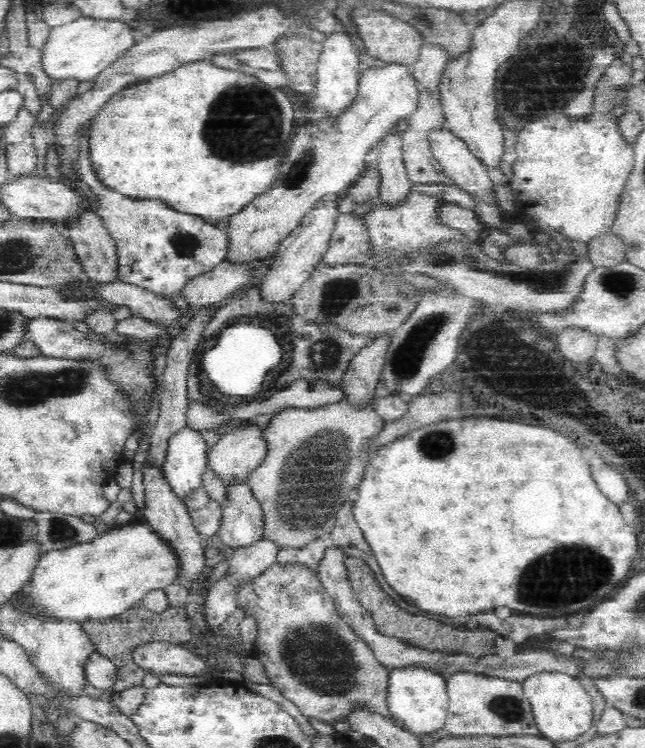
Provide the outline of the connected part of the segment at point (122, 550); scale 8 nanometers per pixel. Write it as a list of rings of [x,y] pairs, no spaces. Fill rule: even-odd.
[[[133,519],[88,542],[47,551],[27,584],[31,584],[32,597],[41,612],[82,623],[127,612],[140,603],[147,592],[163,591],[176,583],[182,572],[183,560],[175,545],[150,523],[143,524]]]

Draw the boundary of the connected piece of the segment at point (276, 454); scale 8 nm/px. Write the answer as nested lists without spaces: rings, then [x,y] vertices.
[[[376,385],[372,400],[364,404],[343,401],[335,406],[318,409],[290,408],[278,412],[272,418],[264,432],[267,432],[271,444],[263,464],[246,477],[255,499],[263,512],[263,534],[274,539],[278,546],[303,545],[313,538],[328,537],[335,525],[337,510],[349,500],[350,495],[364,481],[370,458],[378,449],[376,440],[380,440],[388,423],[375,410],[375,403],[388,397],[388,390]]]

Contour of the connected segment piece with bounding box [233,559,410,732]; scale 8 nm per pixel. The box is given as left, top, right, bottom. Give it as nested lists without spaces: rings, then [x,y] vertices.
[[[274,560],[260,574],[233,586],[237,610],[256,622],[256,640],[252,654],[262,662],[268,684],[288,702],[292,702],[304,718],[312,718],[326,726],[347,722],[356,712],[380,716],[406,732],[404,720],[396,717],[388,704],[390,670],[382,666],[369,646],[337,613],[335,604],[323,587],[317,569],[298,562]]]

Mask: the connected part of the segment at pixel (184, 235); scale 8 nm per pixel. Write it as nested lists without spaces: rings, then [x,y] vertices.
[[[92,120],[78,124],[76,128],[75,153],[67,162],[67,172],[86,184],[92,194],[99,198],[99,216],[104,223],[104,228],[116,243],[118,253],[118,264],[120,265],[120,281],[126,284],[141,286],[142,288],[154,291],[159,295],[171,297],[190,278],[200,273],[212,270],[220,264],[225,255],[225,231],[216,228],[205,219],[180,212],[171,204],[162,199],[139,199],[126,196],[123,192],[117,191],[100,180],[96,174],[95,164],[91,159],[90,134]]]

